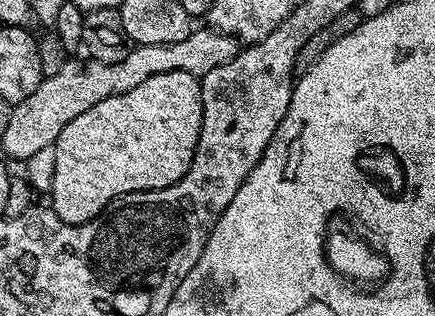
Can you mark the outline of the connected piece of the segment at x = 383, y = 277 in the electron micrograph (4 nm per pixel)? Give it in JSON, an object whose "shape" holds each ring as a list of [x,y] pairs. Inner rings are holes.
{"shape":[[[339,212],[337,219],[333,218],[327,224],[327,233],[323,235],[323,253],[329,262],[327,272],[335,276],[339,288],[347,288],[353,294],[365,294],[372,298],[379,296],[379,292],[383,292],[395,276],[395,260],[389,258],[387,248],[373,242],[366,226],[357,222],[355,216],[344,212]]]}

